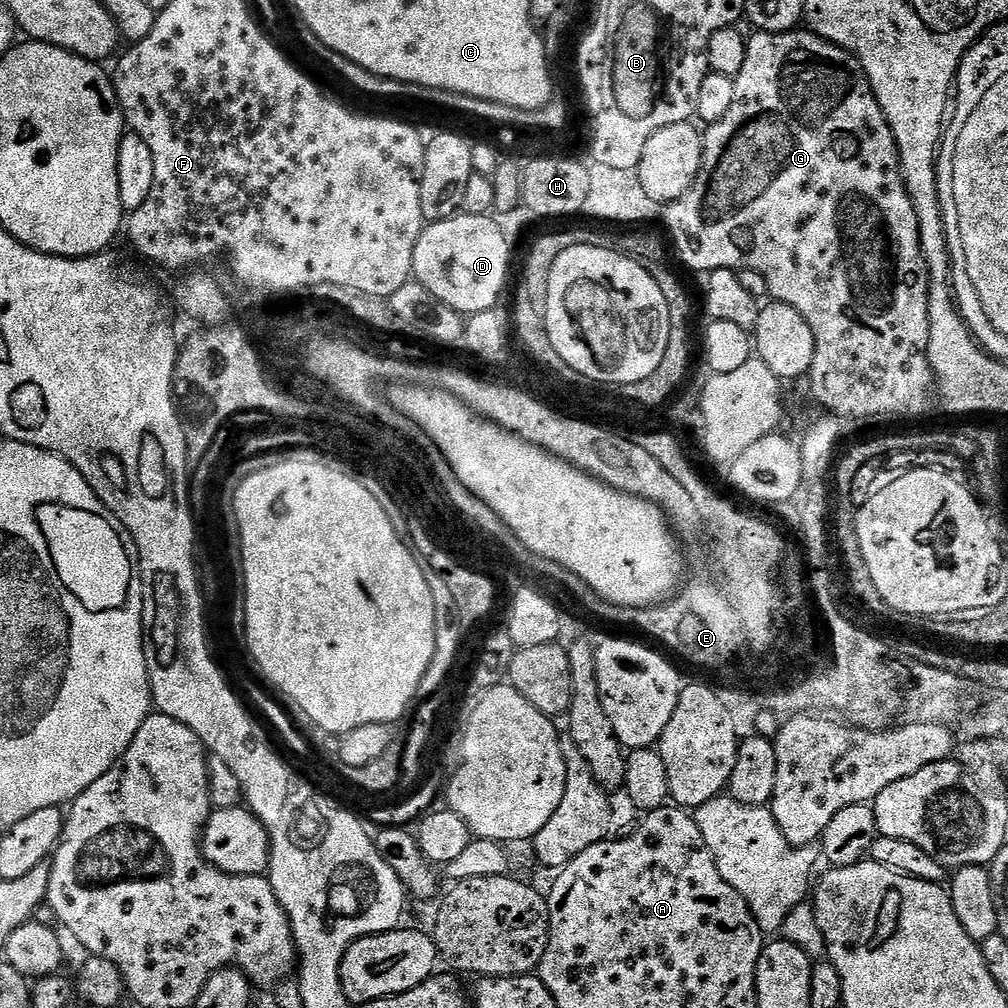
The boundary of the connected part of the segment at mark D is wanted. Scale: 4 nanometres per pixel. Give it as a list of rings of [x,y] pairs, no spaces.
[[[457,214],[448,220],[440,220],[436,224],[428,224],[423,234],[414,246],[414,262],[412,274],[434,298],[438,298],[446,306],[450,306],[461,314],[475,314],[478,312],[491,313],[492,307],[500,300],[504,292],[504,283],[508,280],[508,244],[509,237],[505,236],[503,227],[492,221],[491,215],[466,216]]]

